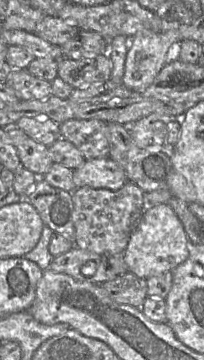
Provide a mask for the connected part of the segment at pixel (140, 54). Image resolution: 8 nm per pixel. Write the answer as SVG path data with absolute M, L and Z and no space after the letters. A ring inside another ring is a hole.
M178 28L164 33L142 31L130 39L122 79L125 87L141 93L167 63L179 60L181 40Z

